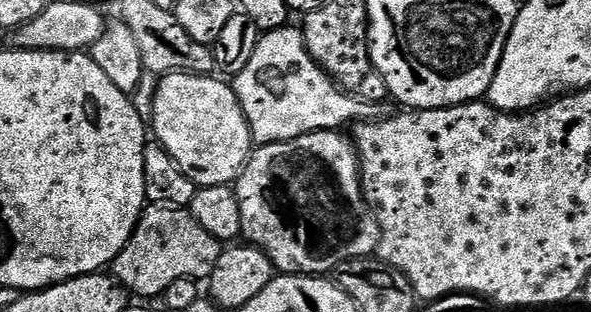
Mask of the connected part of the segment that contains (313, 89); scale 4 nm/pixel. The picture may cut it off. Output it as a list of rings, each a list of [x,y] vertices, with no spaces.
[[[293,25],[264,32],[257,40],[255,53],[251,53],[251,61],[247,61],[231,86],[257,145],[291,141],[312,131],[335,131],[344,128],[345,122],[368,121],[375,115],[374,104],[354,99],[337,86],[311,57],[304,34]]]

